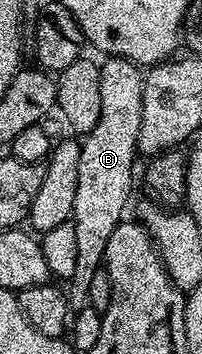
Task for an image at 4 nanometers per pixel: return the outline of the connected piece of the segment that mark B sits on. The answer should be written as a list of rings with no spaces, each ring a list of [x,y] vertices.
[[[106,58],[100,64],[99,93],[102,110],[91,133],[80,140],[79,182],[75,185],[72,223],[75,225],[75,273],[67,283],[67,298],[74,312],[89,306],[91,277],[102,270],[107,240],[121,222],[133,195],[133,162],[139,159],[137,142],[143,121],[142,68],[130,59]]]

